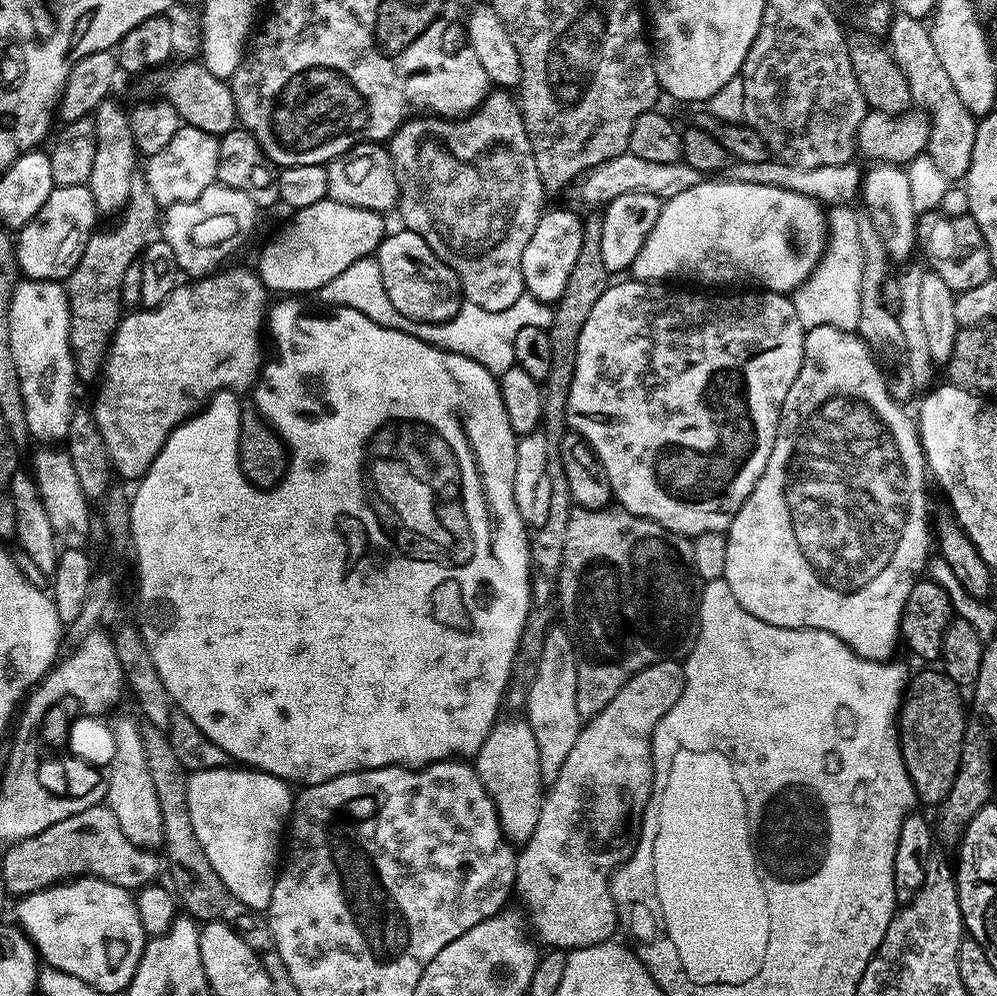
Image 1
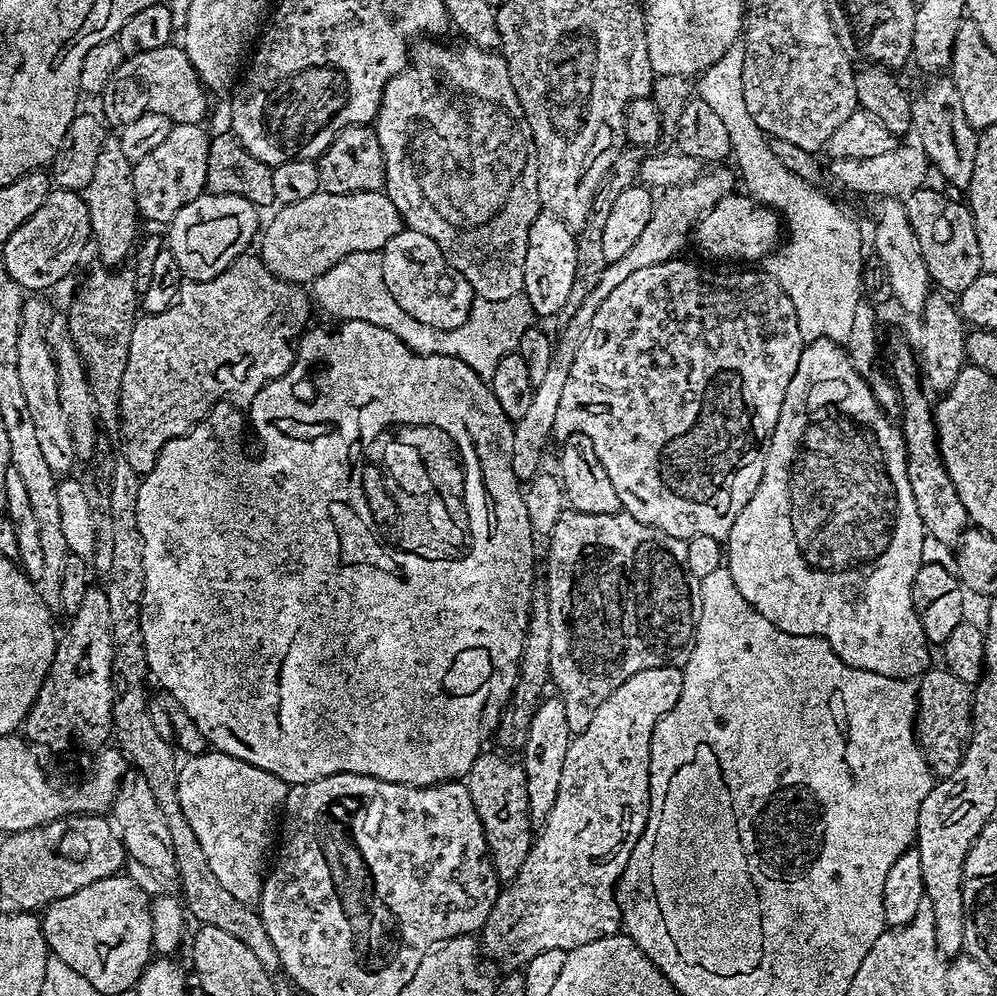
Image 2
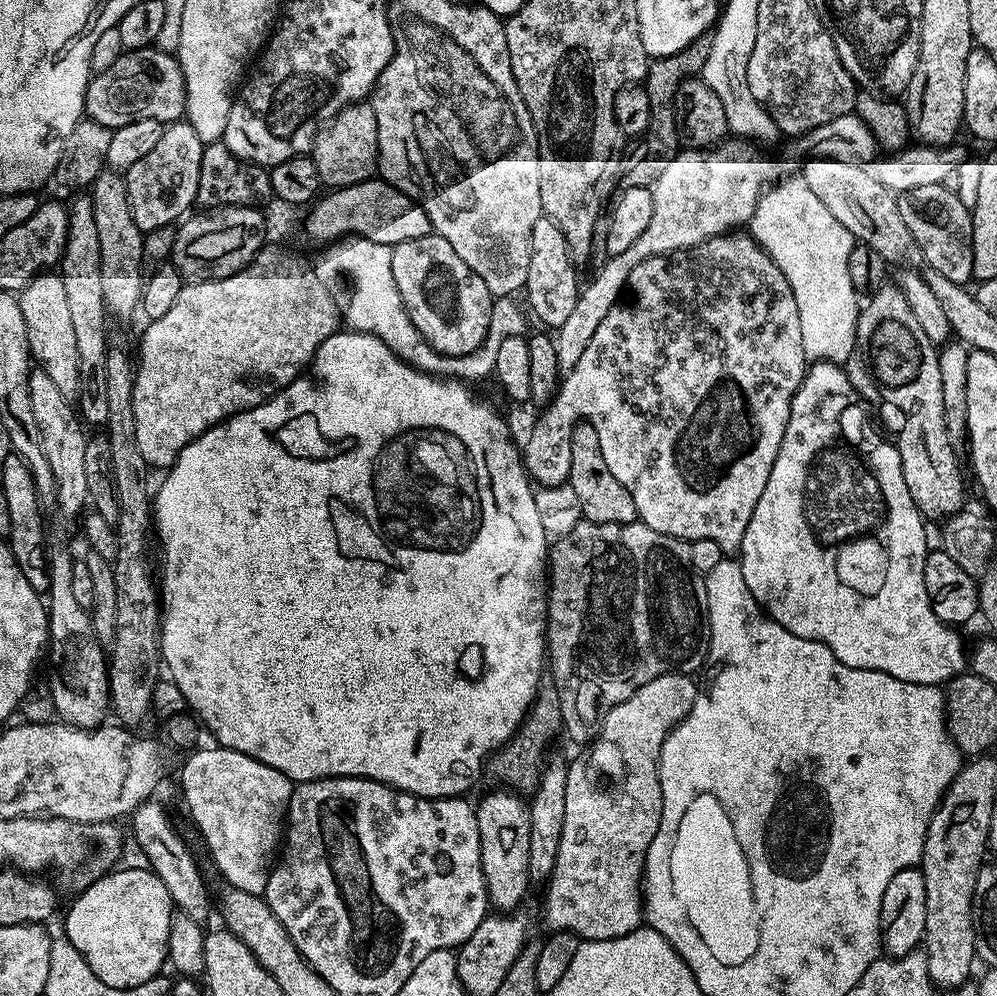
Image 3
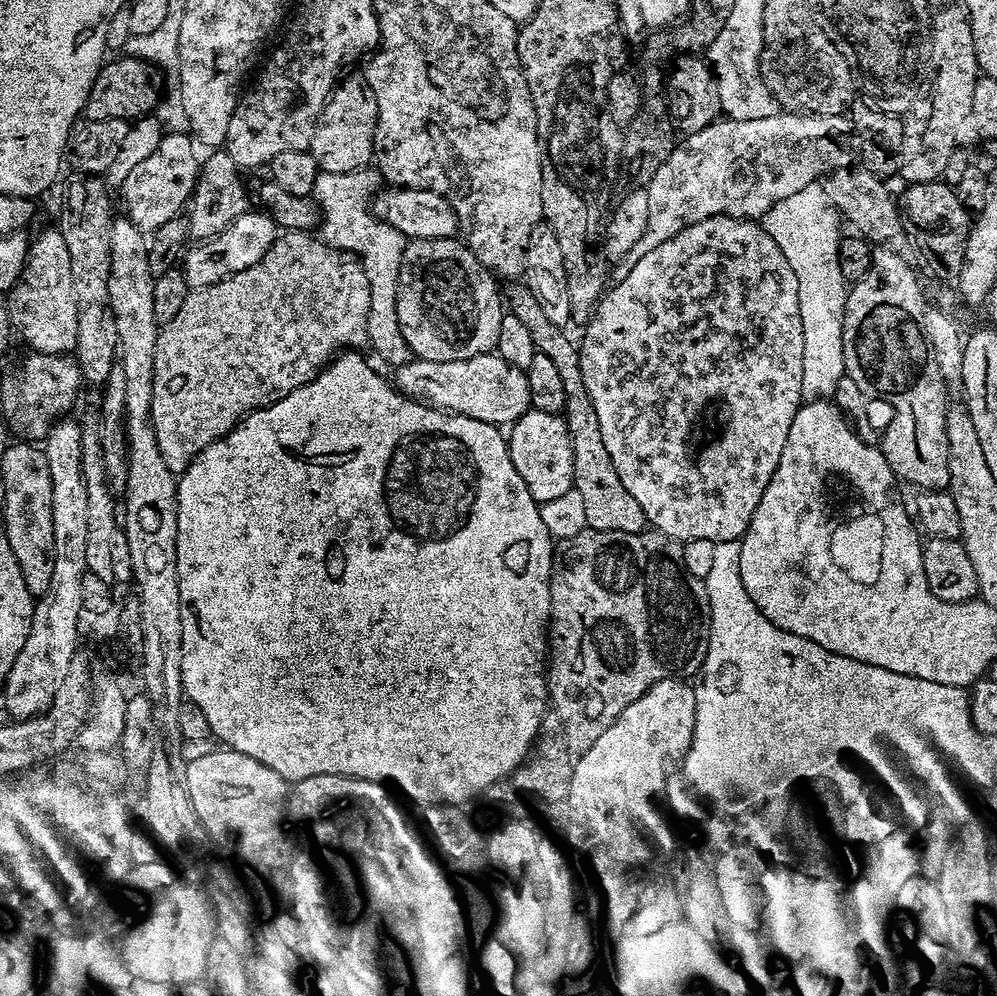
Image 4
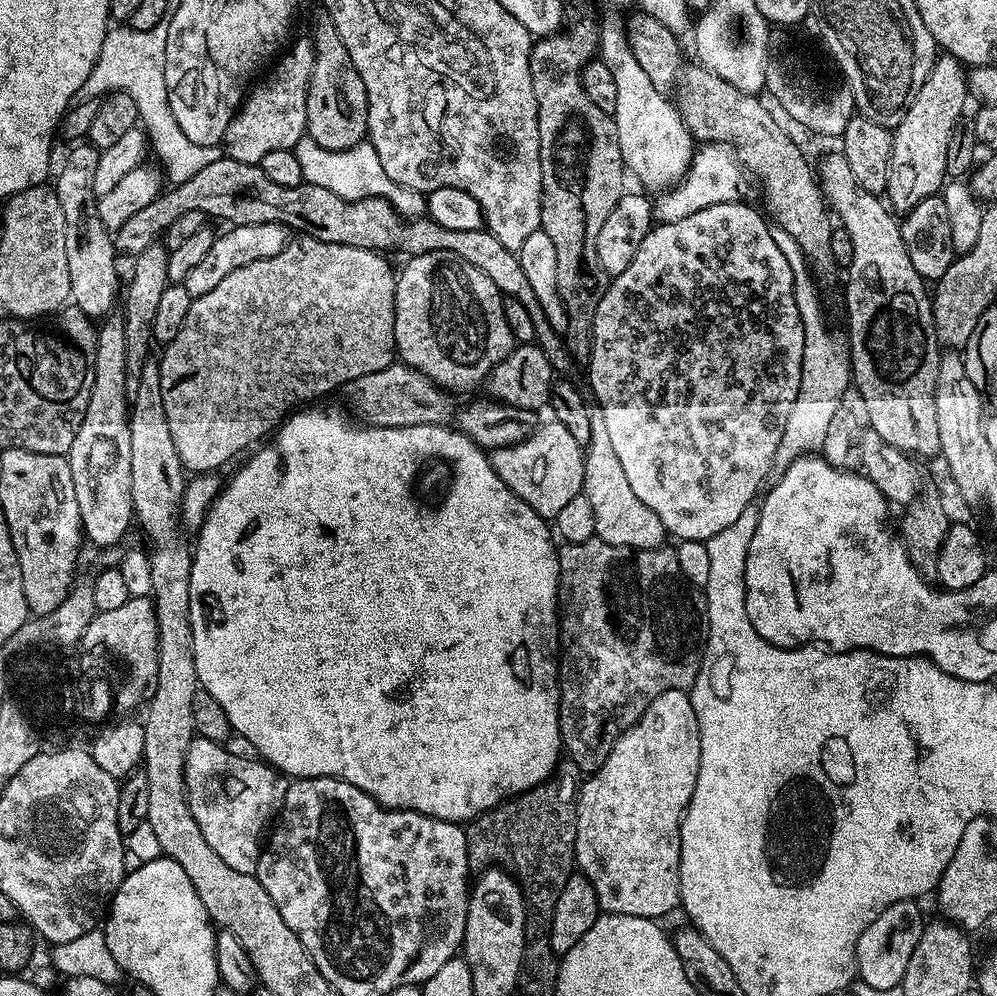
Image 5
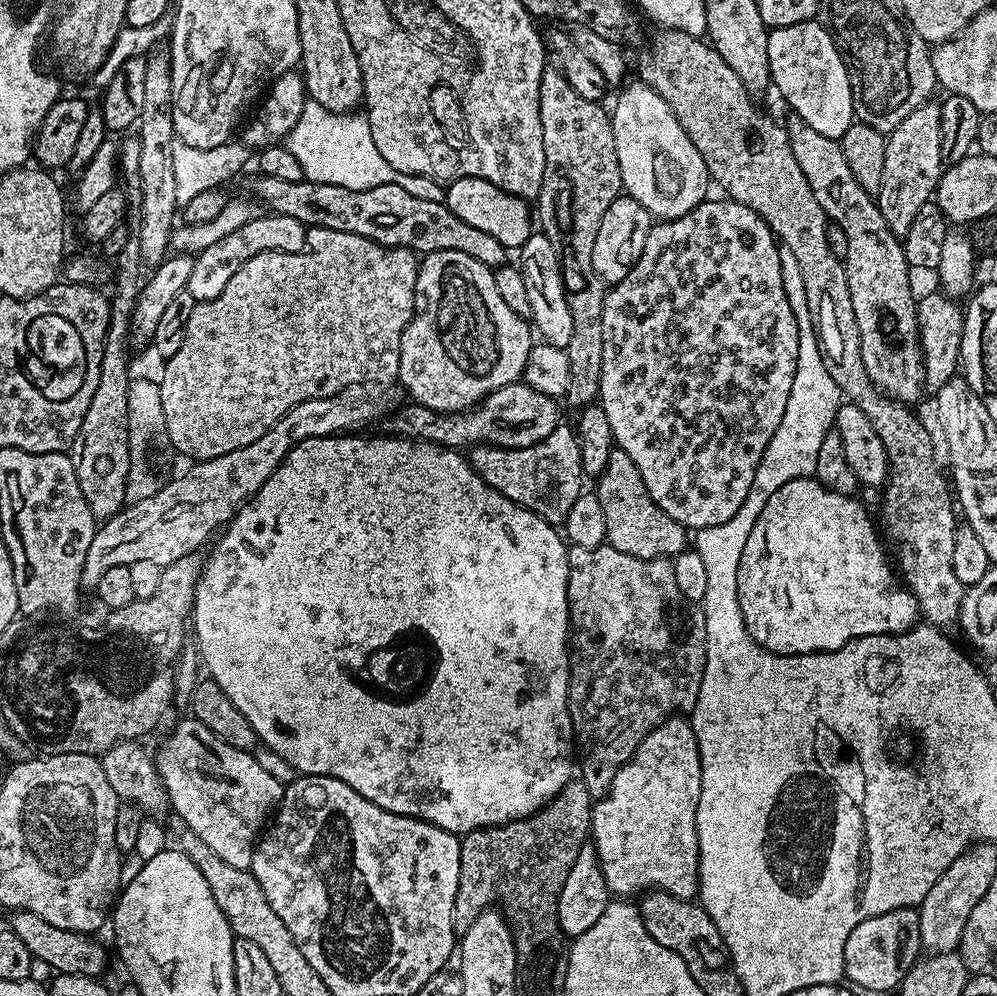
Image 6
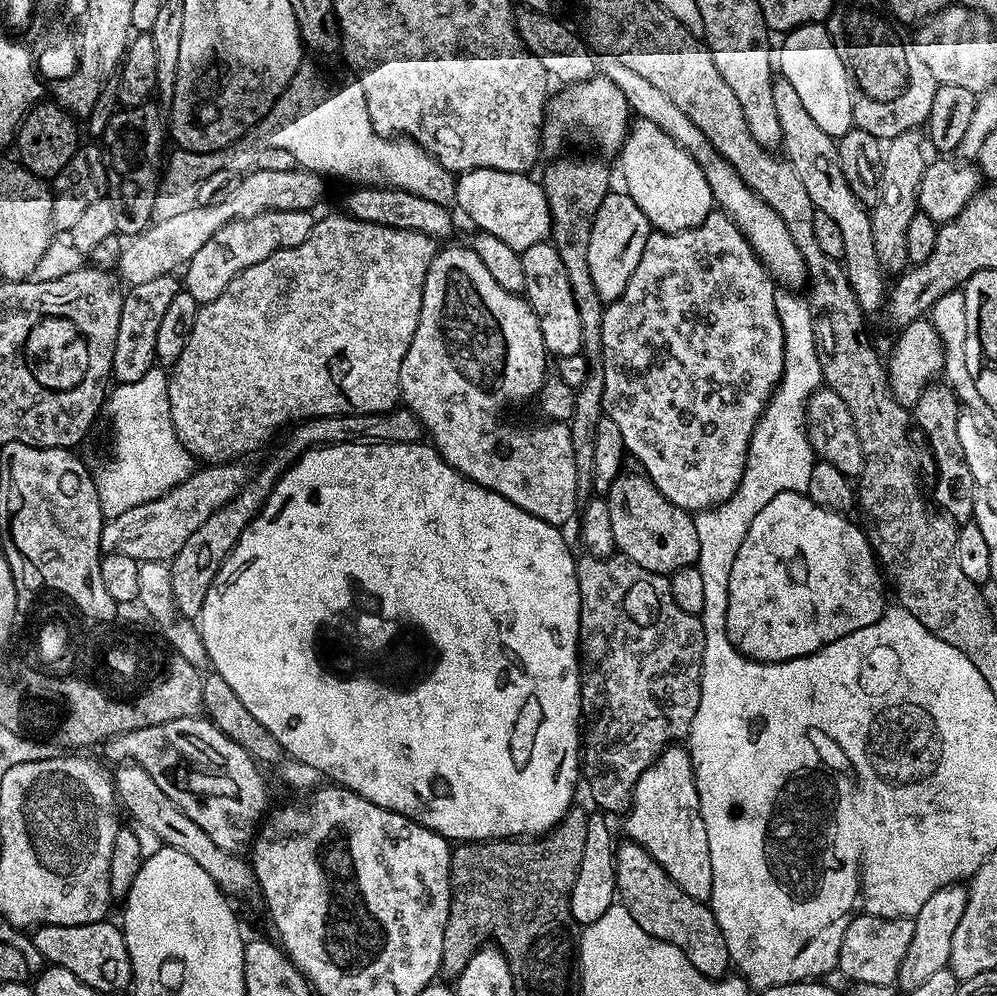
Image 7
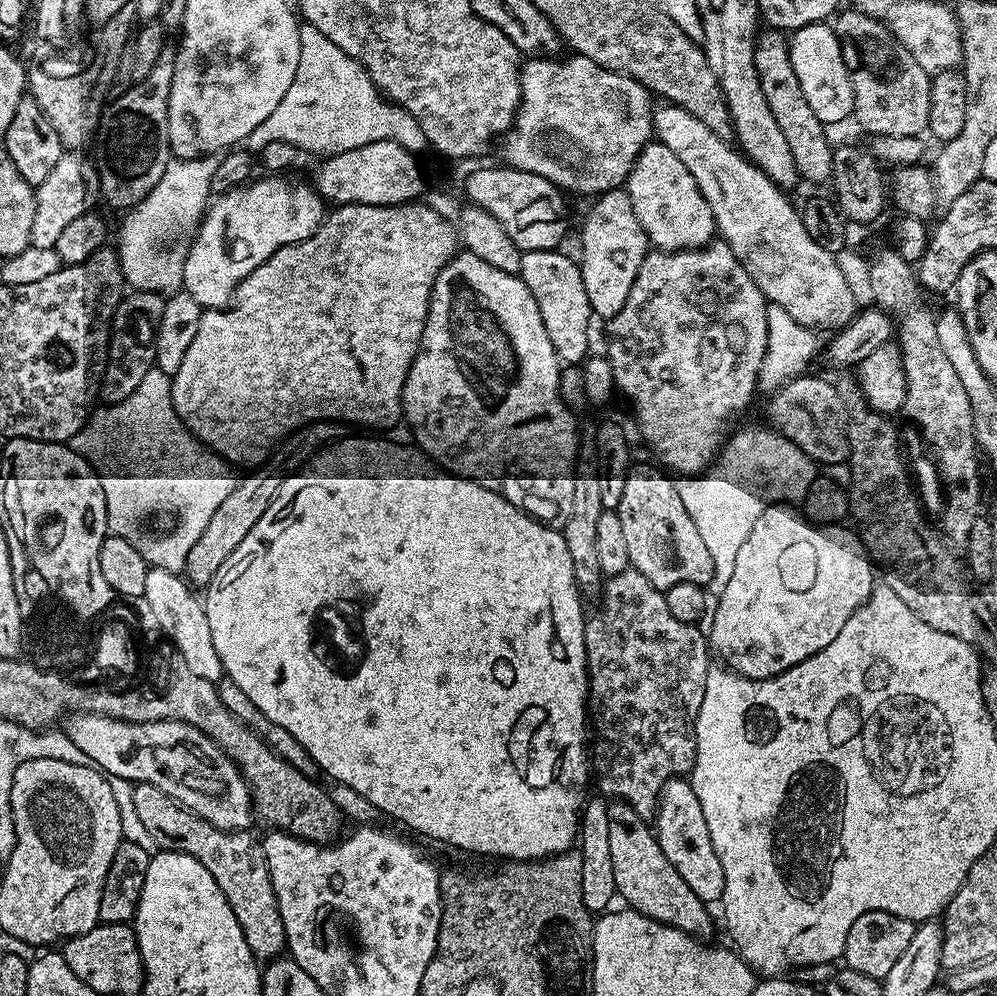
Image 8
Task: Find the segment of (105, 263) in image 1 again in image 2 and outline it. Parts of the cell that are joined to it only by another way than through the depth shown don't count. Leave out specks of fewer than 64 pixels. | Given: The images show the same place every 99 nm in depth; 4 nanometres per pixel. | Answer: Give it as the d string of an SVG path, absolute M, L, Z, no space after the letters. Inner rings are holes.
M95 266L80 284L72 305L66 311L68 333L84 363L84 373L96 403L96 419L103 431L111 437L120 436L120 395L122 374L130 350L130 338L138 319L138 291L132 274ZM137 308L137 312L136 312Z

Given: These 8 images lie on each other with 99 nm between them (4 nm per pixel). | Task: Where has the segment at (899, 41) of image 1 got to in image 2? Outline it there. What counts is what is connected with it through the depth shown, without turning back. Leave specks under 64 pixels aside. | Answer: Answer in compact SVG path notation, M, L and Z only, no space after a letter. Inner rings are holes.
M936 78L932 84L912 99L911 120L913 131L918 134L921 146L933 169L944 178L946 184L966 190L974 174L974 154L978 154L978 132L967 121L962 101L954 83L948 78Z

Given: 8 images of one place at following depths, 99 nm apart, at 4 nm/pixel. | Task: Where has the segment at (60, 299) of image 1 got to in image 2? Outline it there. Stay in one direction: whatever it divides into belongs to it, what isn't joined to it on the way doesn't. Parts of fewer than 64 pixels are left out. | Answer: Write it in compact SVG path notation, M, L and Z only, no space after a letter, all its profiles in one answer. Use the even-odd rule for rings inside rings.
M40 294L29 295L22 306L22 322L18 330L18 378L22 381L26 403L30 406L46 466L50 466L57 474L68 474L71 473L68 471L72 464L77 463L76 451L74 438L70 438L70 426L66 426L66 418L62 415L62 402L58 400L58 370L48 345L48 322L54 312L48 309L44 298Z

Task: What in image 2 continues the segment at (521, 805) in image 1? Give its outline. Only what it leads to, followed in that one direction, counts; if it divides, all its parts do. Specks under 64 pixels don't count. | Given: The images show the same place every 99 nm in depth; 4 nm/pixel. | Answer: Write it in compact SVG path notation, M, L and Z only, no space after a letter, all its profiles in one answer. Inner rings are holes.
M481 751L467 774L466 783L470 790L470 798L478 810L478 816L484 827L488 852L492 855L492 864L496 868L497 877L501 881L510 882L522 870L522 864L526 862L526 854L532 849L534 821L528 809L523 763L516 761L515 764L508 757L511 755L503 751L488 751Z

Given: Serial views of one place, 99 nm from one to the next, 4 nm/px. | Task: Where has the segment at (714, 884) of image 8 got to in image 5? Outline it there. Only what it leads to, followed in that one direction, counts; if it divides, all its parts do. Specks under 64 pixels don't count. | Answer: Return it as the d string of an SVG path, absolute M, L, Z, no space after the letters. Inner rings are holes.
M683 688L666 690L666 694L658 694L654 702L642 714L642 718L633 728L627 728L614 742L606 762L598 771L591 773L588 780L579 785L576 801L576 862L575 867L594 886L594 894L598 898L601 909L614 915L636 915L655 921L667 912L681 907L680 903L680 824L684 821L684 812L692 801L694 786L698 782L700 769L700 731L698 718L694 714L691 695Z

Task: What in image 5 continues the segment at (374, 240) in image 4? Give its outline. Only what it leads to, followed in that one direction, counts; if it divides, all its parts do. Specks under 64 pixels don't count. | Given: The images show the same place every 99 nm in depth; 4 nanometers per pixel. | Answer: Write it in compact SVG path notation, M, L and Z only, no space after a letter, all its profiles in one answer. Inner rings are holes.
M305 138L296 144L294 151L302 166L306 184L326 186L326 190L334 190L334 194L347 200L381 196L384 200L394 201L397 212L405 218L420 218L425 215L425 193L415 188L402 188L395 184L390 174L382 170L382 162L378 162L378 150L374 150L371 142L356 144L346 150L326 150L318 146L318 142Z

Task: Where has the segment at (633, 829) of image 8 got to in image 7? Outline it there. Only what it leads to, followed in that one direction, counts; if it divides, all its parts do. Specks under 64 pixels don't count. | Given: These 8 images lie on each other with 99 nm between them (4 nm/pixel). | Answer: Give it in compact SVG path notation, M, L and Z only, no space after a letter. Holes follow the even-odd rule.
M624 842L616 848L616 891L618 900L630 912L630 917L652 935L662 942L670 942L670 946L678 946L686 958L703 976L712 980L721 979L730 972L728 947L726 938L714 918L711 907L703 900L690 898L662 870L662 866L640 844Z

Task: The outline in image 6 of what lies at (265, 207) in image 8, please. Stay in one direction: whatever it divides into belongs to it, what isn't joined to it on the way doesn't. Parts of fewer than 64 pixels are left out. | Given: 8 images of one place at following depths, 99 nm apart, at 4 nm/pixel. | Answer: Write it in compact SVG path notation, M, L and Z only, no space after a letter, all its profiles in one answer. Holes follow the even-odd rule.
M260 214L255 220L246 222L246 226L241 226L239 230L234 230L234 234L226 234L226 238L214 242L214 246L206 246L192 260L192 269L190 270L190 282L186 291L191 294L198 302L201 300L213 300L226 290L226 282L250 262L263 252L303 252L304 243L308 237L308 228L298 222L298 218L289 216L277 216L275 214Z

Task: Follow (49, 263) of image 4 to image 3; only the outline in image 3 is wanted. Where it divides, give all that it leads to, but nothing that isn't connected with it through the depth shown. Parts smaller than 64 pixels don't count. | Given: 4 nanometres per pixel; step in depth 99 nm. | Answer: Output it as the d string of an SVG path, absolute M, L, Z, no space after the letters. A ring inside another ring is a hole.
M41 274L34 277L18 293L18 299L22 306L22 318L26 318L32 359L38 365L39 371L50 374L54 386L58 386L58 390L62 390L64 396L79 397L78 341L74 338L74 321L70 319L70 302L66 302L63 275Z

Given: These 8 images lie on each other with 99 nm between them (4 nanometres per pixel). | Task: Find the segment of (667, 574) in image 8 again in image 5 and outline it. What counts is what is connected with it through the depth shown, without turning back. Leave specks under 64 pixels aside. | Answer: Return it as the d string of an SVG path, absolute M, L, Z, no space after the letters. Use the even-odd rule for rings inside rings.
M599 406L588 409L590 418L590 442L584 448L584 490L582 495L594 509L595 539L610 542L610 546L623 548L658 548L665 543L666 533L662 518L639 500L634 494L626 474L622 474L622 462L614 454L610 434L606 434L606 422Z

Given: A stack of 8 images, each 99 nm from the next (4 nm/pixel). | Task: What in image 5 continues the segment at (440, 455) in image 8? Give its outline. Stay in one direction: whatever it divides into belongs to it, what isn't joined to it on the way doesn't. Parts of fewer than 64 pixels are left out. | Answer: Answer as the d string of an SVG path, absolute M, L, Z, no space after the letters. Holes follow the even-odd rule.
M427 252L408 256L405 261L396 278L394 298L394 338L399 359L445 390L483 385L493 366L506 359L514 347L502 293L482 270L449 252ZM554 418L549 419L549 424L544 424L535 429L532 435L519 440L517 444L511 444L508 448L497 448L491 453L492 471L502 482L506 482L508 491L512 492L522 502L526 502L539 516L555 518L558 510L570 502L570 498L581 495L584 490L584 448L570 435L570 430L562 426Z

